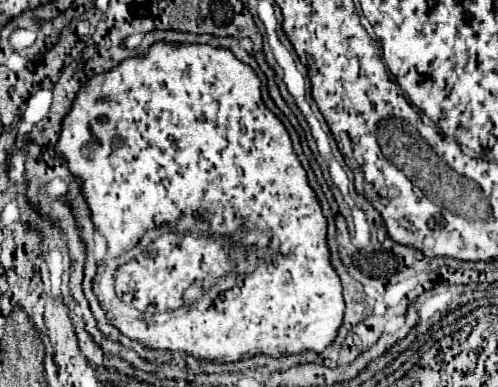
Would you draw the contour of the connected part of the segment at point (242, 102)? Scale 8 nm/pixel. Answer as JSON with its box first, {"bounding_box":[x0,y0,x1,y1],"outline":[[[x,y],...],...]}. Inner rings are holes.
{"bounding_box":[64,43,346,361],"outline":[[[156,43],[156,45],[152,45],[152,49],[150,49],[150,51],[148,51],[148,55],[144,55],[144,57],[134,57],[134,59],[126,59],[126,61],[122,61],[122,63],[120,63],[120,65],[118,65],[118,67],[116,67],[116,69],[112,69],[112,71],[108,71],[108,73],[102,73],[102,75],[96,75],[96,77],[94,77],[94,79],[92,79],[92,81],[88,81],[88,83],[86,83],[86,85],[84,85],[84,87],[82,87],[82,91],[80,91],[80,93],[78,93],[78,97],[76,97],[76,101],[74,101],[74,105],[72,105],[72,111],[70,111],[70,113],[68,113],[68,115],[66,115],[66,119],[64,119],[64,123],[70,123],[70,125],[68,125],[68,129],[72,129],[72,131],[68,131],[68,159],[66,159],[66,161],[68,161],[68,167],[70,167],[70,171],[72,171],[72,175],[76,175],[76,177],[78,177],[78,179],[82,179],[82,189],[84,189],[84,195],[86,195],[86,199],[88,199],[88,203],[90,203],[90,209],[92,209],[92,219],[94,219],[94,225],[96,225],[96,227],[98,227],[98,231],[100,231],[100,233],[102,233],[102,235],[104,235],[104,237],[106,237],[106,241],[108,241],[108,258],[105,258],[105,259],[104,259],[104,260],[103,260],[103,261],[101,261],[101,262],[100,262],[100,276],[95,276],[95,278],[94,278],[94,281],[93,281],[93,291],[94,291],[94,293],[96,293],[96,295],[97,295],[97,297],[98,297],[98,299],[99,299],[99,301],[100,301],[100,304],[101,304],[101,305],[102,305],[102,308],[103,308],[103,309],[104,309],[104,311],[108,311],[108,317],[110,317],[110,321],[112,321],[112,323],[114,323],[114,325],[116,325],[116,327],[118,327],[118,329],[120,329],[120,331],[122,331],[122,333],[124,333],[124,335],[128,335],[128,337],[130,337],[130,339],[138,339],[138,341],[142,341],[142,343],[146,343],[146,345],[148,345],[148,347],[158,347],[158,349],[164,349],[164,343],[170,343],[170,349],[176,349],[176,351],[186,351],[186,353],[192,353],[192,355],[196,355],[196,357],[204,357],[204,359],[210,359],[210,361],[238,361],[238,359],[242,359],[242,357],[252,357],[252,355],[254,355],[254,353],[264,353],[264,355],[274,355],[274,357],[278,357],[278,355],[282,355],[282,353],[300,353],[300,351],[304,351],[304,349],[312,349],[312,351],[316,351],[316,353],[322,353],[322,351],[324,351],[324,349],[326,349],[326,347],[328,347],[328,345],[330,345],[330,343],[332,343],[332,341],[334,341],[334,337],[336,337],[336,333],[338,333],[338,327],[340,327],[340,325],[342,325],[342,317],[344,317],[344,309],[346,309],[346,305],[344,305],[344,299],[342,299],[342,285],[340,285],[340,279],[338,279],[338,275],[336,275],[336,271],[334,271],[334,269],[332,269],[332,265],[330,265],[330,251],[328,251],[328,247],[326,247],[326,219],[324,219],[324,215],[322,215],[322,209],[320,209],[320,205],[318,205],[318,199],[316,199],[316,195],[314,195],[314,191],[312,191],[312,189],[310,189],[310,185],[308,185],[308,179],[306,179],[306,171],[304,171],[304,169],[302,169],[302,165],[300,165],[300,161],[298,161],[298,157],[296,157],[296,153],[294,153],[294,149],[292,149],[292,141],[290,141],[290,137],[288,137],[288,131],[286,131],[286,129],[284,129],[284,125],[282,125],[282,123],[280,123],[280,119],[278,119],[278,117],[276,117],[276,115],[274,115],[274,113],[270,113],[270,111],[268,111],[268,109],[266,109],[266,107],[264,107],[264,103],[262,103],[262,99],[260,99],[260,79],[258,79],[258,77],[256,77],[256,73],[254,73],[254,71],[252,71],[252,69],[250,69],[250,65],[244,65],[244,63],[240,63],[240,61],[238,61],[238,59],[236,59],[236,57],[234,57],[234,55],[232,55],[232,53],[230,53],[230,51],[228,51],[228,49],[216,49],[216,47],[210,47],[210,45],[168,45],[168,43]],[[100,95],[104,95],[104,97],[108,97],[108,99],[110,99],[110,101],[108,101],[108,103],[96,103],[96,97],[100,97]],[[180,215],[186,215],[186,217],[192,217],[192,219],[194,219],[194,221],[192,221],[192,229],[191,229],[191,230],[192,230],[192,232],[193,232],[193,235],[194,235],[194,237],[197,237],[197,236],[205,236],[205,235],[207,235],[207,236],[211,236],[211,237],[200,237],[200,239],[194,239],[194,237],[192,237],[192,235],[190,235],[190,233],[188,233],[188,231],[180,231],[180,233],[176,233],[176,231],[166,231],[166,233],[164,233],[164,235],[162,235],[162,237],[158,237],[158,239],[156,239],[156,241],[154,241],[154,245],[152,245],[152,247],[150,247],[150,249],[148,249],[148,251],[146,251],[146,253],[140,253],[140,255],[138,255],[138,257],[136,257],[136,259],[134,259],[134,261],[130,261],[130,263],[126,263],[126,265],[122,265],[122,264],[124,264],[124,263],[125,263],[125,262],[127,262],[127,261],[129,261],[129,260],[130,260],[130,259],[131,259],[131,258],[133,258],[133,257],[134,257],[134,254],[133,254],[133,248],[134,248],[134,245],[136,245],[136,244],[137,244],[137,243],[139,243],[139,242],[140,242],[140,240],[141,240],[141,239],[142,239],[142,235],[144,235],[144,234],[145,234],[145,233],[146,233],[146,232],[147,232],[147,231],[148,231],[148,230],[149,230],[149,229],[152,229],[152,228],[153,228],[153,229],[157,229],[157,227],[158,227],[158,225],[161,225],[161,226],[164,226],[164,227],[168,227],[168,228],[169,228],[169,229],[170,229],[170,228],[171,228],[171,227],[172,227],[172,226],[173,226],[173,225],[174,225],[174,221],[176,221],[176,219],[178,219],[178,217],[180,217]],[[240,227],[244,227],[244,229],[246,229],[246,231],[262,231],[262,233],[264,233],[264,235],[266,235],[266,237],[268,237],[268,239],[270,239],[270,247],[272,247],[272,249],[276,249],[276,245],[278,245],[278,253],[280,253],[280,255],[276,255],[276,253],[274,253],[274,251],[270,251],[270,249],[262,249],[262,247],[256,247],[256,245],[250,245],[250,243],[248,243],[248,244],[244,244],[244,245],[243,245],[243,246],[242,246],[242,247],[239,247],[239,248],[237,248],[237,249],[234,249],[234,250],[229,250],[229,251],[228,251],[228,255],[226,255],[226,253],[224,253],[224,251],[222,251],[222,248],[223,248],[223,249],[224,249],[224,246],[223,246],[223,245],[222,245],[222,239],[220,239],[220,237],[218,237],[218,239],[212,239],[212,237],[214,237],[214,236],[217,236],[217,235],[229,235],[229,236],[231,236],[231,235],[232,235],[232,231],[236,231],[236,233],[238,233],[238,231],[240,231]],[[228,257],[229,257],[229,261],[230,261],[230,262],[231,262],[231,263],[232,263],[232,264],[233,264],[233,265],[234,265],[234,267],[238,267],[238,266],[245,266],[245,265],[246,265],[246,266],[249,266],[249,265],[250,265],[250,266],[254,266],[254,271],[252,271],[252,275],[244,275],[244,278],[242,278],[242,279],[241,279],[241,280],[240,280],[240,281],[239,281],[239,278],[237,278],[237,277],[235,277],[235,276],[234,276],[234,277],[232,277],[232,280],[230,280],[230,281],[229,281],[229,282],[231,282],[231,281],[232,281],[232,282],[233,282],[233,283],[232,283],[232,284],[231,284],[231,285],[230,285],[230,286],[229,286],[229,287],[228,287],[228,288],[227,288],[227,289],[225,289],[225,290],[220,290],[220,292],[219,292],[219,293],[218,293],[218,294],[217,294],[217,295],[216,295],[216,296],[215,296],[215,297],[214,297],[214,298],[213,298],[213,301],[212,301],[212,303],[211,303],[211,304],[210,304],[210,305],[209,305],[209,306],[208,306],[208,300],[206,300],[206,301],[205,301],[205,302],[204,302],[204,301],[203,301],[203,300],[202,300],[202,299],[201,299],[201,300],[199,300],[199,301],[197,301],[197,302],[196,302],[196,299],[198,299],[198,297],[200,297],[200,295],[202,295],[202,289],[204,289],[204,287],[208,287],[208,285],[210,285],[210,283],[212,283],[212,281],[214,281],[214,279],[216,279],[216,277],[224,277],[224,275],[228,275],[228,273],[230,273],[230,263],[228,263]],[[120,265],[122,265],[122,267],[120,267],[120,269],[118,269],[118,273],[116,273],[116,293],[118,293],[118,295],[120,295],[120,297],[122,297],[122,299],[124,299],[124,301],[126,301],[126,303],[125,303],[125,302],[123,302],[123,300],[122,300],[122,299],[121,299],[121,298],[119,298],[119,297],[118,297],[118,296],[117,296],[117,295],[116,295],[116,293],[115,293],[115,290],[114,290],[114,280],[115,280],[115,272],[116,272],[116,269],[117,269],[117,268],[118,268],[118,267],[119,267],[119,266],[120,266]],[[144,311],[148,311],[148,313],[150,313],[150,315],[152,315],[152,321],[150,321],[150,323],[147,323],[147,321],[146,321],[146,317],[148,317],[148,313],[144,313]]]}

